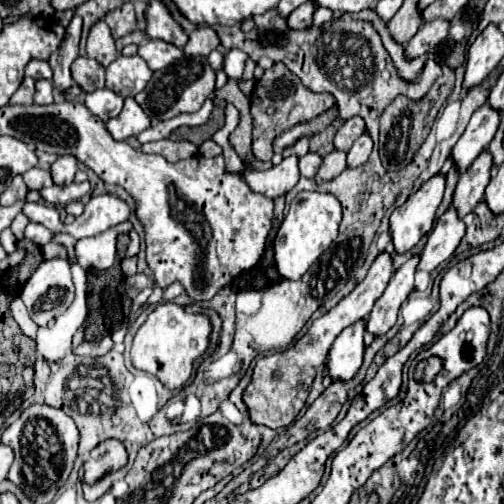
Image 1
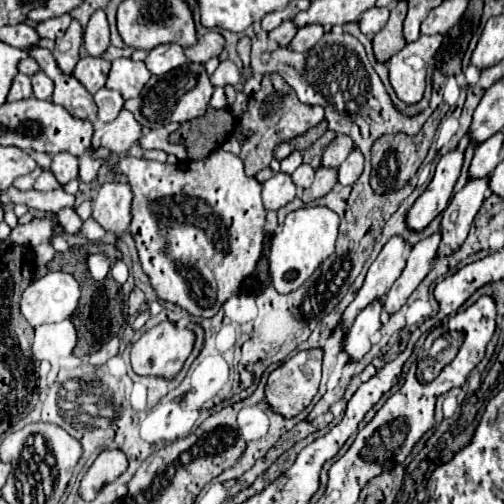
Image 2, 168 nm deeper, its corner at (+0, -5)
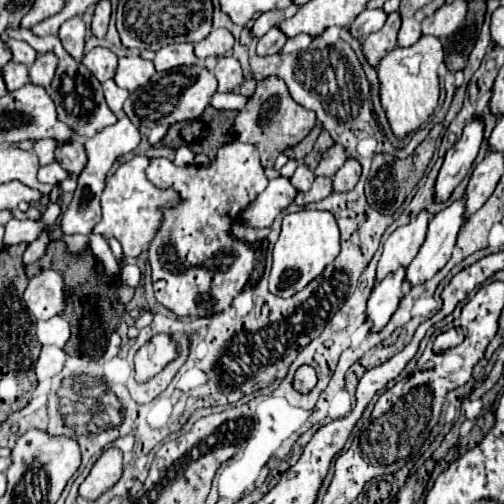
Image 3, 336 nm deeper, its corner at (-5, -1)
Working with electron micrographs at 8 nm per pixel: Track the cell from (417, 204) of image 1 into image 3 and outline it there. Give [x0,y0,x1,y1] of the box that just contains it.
[435,118,485,202]

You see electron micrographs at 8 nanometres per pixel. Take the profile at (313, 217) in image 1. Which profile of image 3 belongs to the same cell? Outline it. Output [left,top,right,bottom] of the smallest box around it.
[269,210,339,298]

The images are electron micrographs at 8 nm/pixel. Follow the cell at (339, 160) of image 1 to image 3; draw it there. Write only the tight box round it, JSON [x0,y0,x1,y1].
[303,178,333,202]

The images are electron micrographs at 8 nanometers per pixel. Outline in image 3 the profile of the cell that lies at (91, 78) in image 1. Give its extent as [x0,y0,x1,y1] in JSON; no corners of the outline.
[83,48,117,82]

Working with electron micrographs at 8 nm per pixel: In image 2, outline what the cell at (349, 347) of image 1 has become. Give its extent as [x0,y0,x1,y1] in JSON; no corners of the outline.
[344,300,382,362]

